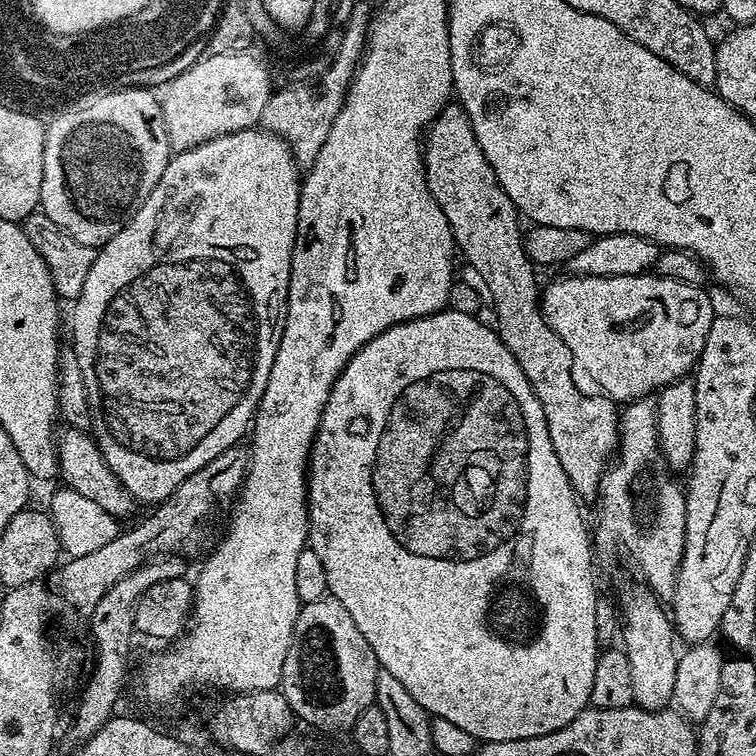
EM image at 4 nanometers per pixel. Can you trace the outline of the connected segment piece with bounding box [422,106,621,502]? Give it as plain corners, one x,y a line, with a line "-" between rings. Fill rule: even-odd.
449,106
438,113
430,125
422,155
428,189
430,194
434,194
434,202
442,206
446,222
450,222
452,243
459,255
460,252
464,255
465,262
480,275
481,282
492,295
492,308
496,311
494,331
506,350
514,354
518,366
522,366
522,374
526,374
526,382
530,382
542,406
542,414
546,414
546,430
550,430
554,454
558,454
558,462
562,462
562,470
566,470
566,478
570,478
570,486
576,491
577,497
581,501
595,501
604,473
613,463
614,453
620,447
621,413
618,411
617,401
611,400
602,386
598,386
598,382
590,378
590,373
582,366
582,362
578,362
574,354
570,354
570,346
566,346
566,342
562,342
562,338
558,338
558,334
554,334
554,330
546,322
542,307
542,288
541,285
536,285
537,269
524,249
522,228
520,232
522,217
516,211
514,202
510,202
506,190
502,190
490,162
486,162
486,154
482,154
482,146
478,146
478,138
463,108

